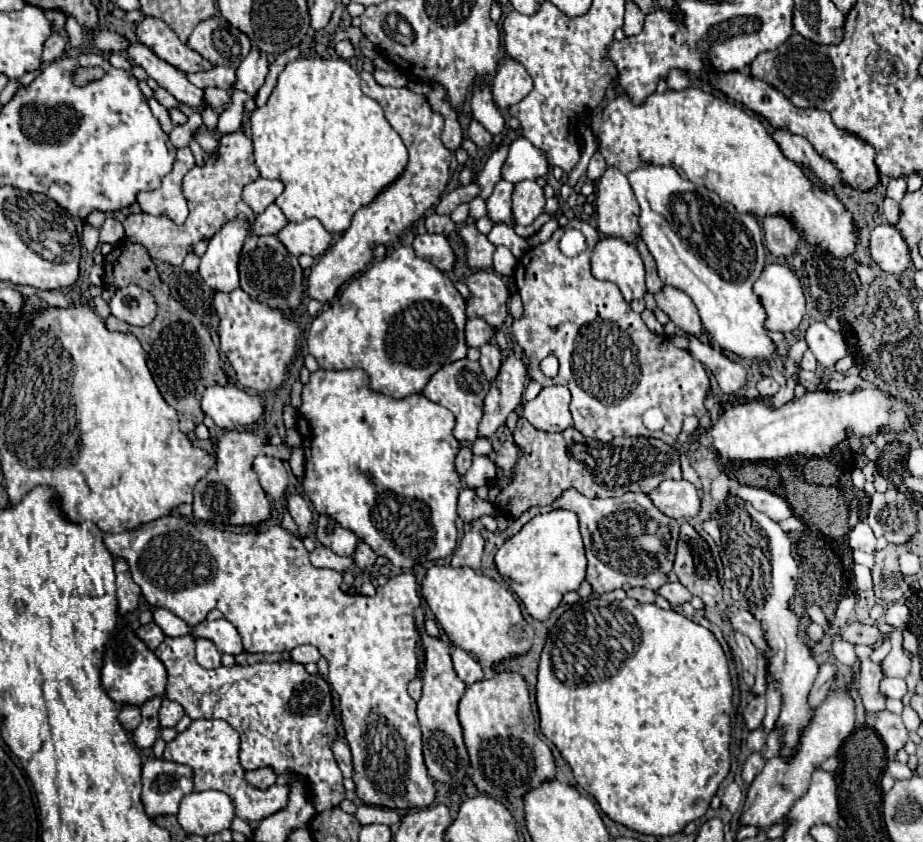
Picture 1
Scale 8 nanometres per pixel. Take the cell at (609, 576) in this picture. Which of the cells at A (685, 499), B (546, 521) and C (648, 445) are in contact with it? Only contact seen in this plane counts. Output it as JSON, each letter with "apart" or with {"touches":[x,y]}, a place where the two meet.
{"A":{"touches":[660,510]},"B":{"touches":[579,531]},"C":{"touches":[584,496]}}

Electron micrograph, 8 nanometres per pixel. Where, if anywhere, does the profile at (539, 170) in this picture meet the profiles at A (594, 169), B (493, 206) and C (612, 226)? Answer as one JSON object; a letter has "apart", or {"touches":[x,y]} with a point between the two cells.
{"A":"apart","B":{"touches":[508,181]},"C":"apart"}

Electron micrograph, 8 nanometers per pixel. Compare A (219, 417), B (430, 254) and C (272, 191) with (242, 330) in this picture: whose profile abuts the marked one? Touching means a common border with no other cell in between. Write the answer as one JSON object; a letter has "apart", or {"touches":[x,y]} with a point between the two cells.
{"A":{"touches":[247,390]},"B":"apart","C":"apart"}

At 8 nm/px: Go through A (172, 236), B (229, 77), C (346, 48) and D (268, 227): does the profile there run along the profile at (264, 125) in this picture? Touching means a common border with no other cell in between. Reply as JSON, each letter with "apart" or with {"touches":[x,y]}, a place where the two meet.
{"A":{"touches":[253,155]},"B":"apart","C":{"touches":[342,58]},"D":{"touches":[281,211]}}

